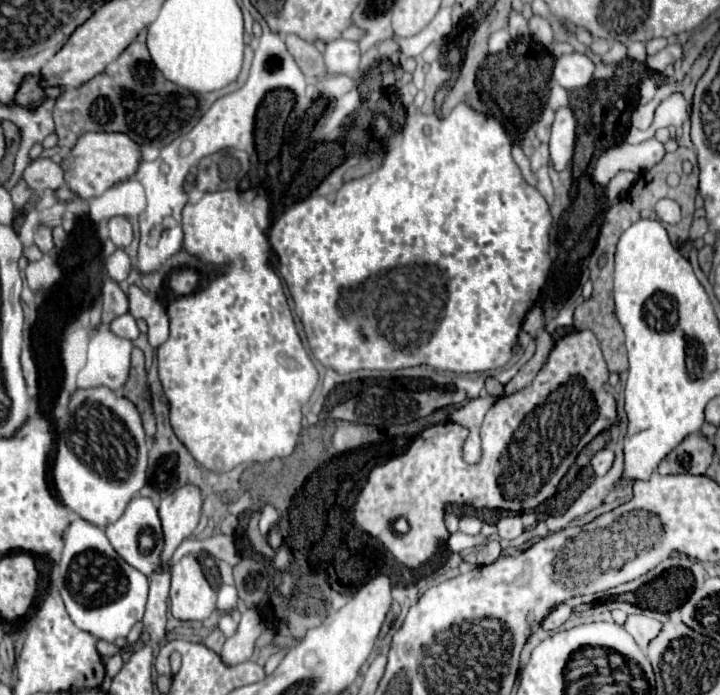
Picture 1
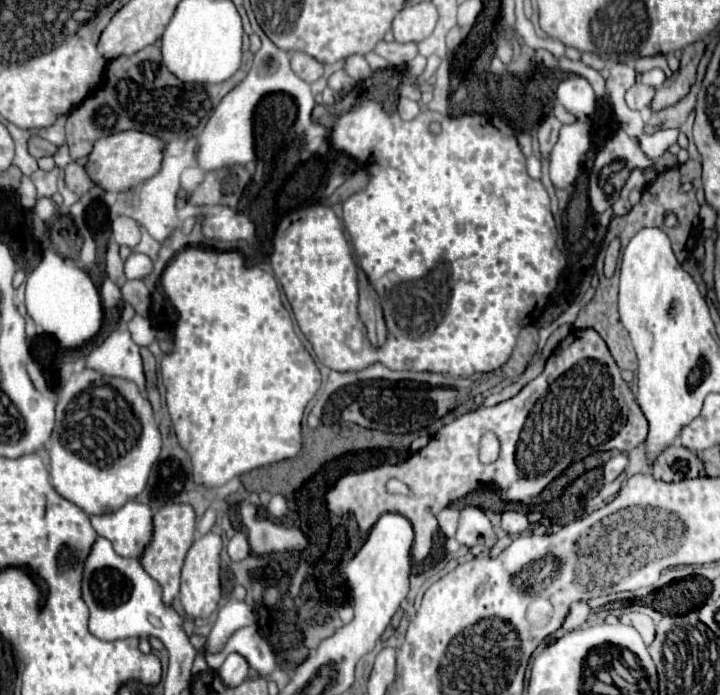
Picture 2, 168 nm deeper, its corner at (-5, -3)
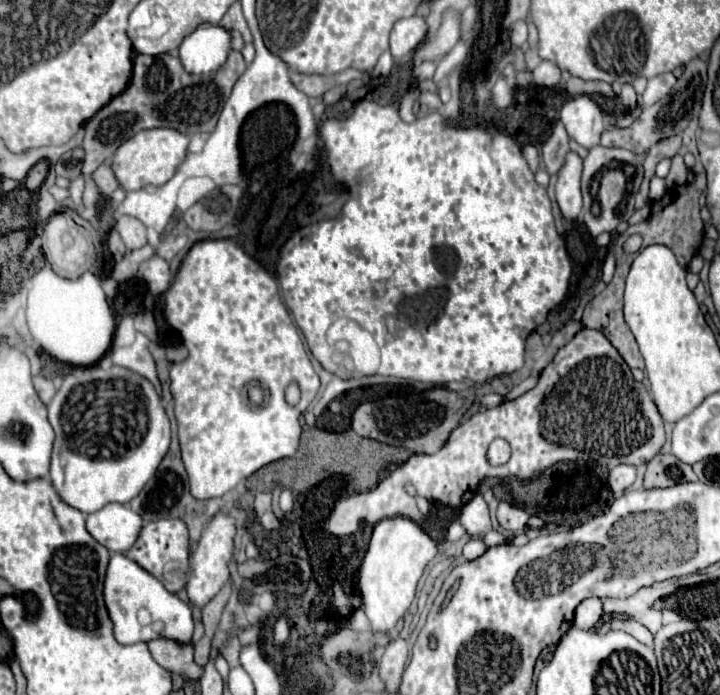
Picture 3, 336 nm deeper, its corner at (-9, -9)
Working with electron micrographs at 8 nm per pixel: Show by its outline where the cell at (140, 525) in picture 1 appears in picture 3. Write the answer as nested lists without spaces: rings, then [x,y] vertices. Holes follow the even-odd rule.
[[[107,504],[103,510],[93,512],[93,514],[87,516],[87,530],[89,530],[89,534],[99,544],[103,544],[105,548],[109,548],[111,552],[127,552],[135,544],[141,528],[143,528],[141,516],[137,516],[137,512],[133,512],[125,504]]]

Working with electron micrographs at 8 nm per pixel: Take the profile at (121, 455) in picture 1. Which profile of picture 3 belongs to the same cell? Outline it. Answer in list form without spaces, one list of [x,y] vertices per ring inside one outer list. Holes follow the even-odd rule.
[[[97,364],[87,368],[75,368],[71,374],[67,374],[61,390],[49,402],[49,422],[55,430],[51,482],[61,500],[81,510],[83,514],[97,512],[111,502],[131,502],[153,478],[153,472],[157,472],[171,442],[169,418],[161,406],[161,398],[157,396],[153,384],[121,366]]]

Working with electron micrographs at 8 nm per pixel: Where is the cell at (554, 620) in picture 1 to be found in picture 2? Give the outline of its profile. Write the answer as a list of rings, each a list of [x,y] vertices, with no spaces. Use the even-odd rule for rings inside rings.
[[[575,602],[575,604],[571,604],[571,610],[569,610],[569,614],[567,614],[565,622],[563,622],[563,630],[569,632],[569,630],[575,630],[575,628],[583,626],[585,620],[587,620],[587,616],[589,616],[589,612],[591,612],[591,608],[587,606],[587,602]]]

